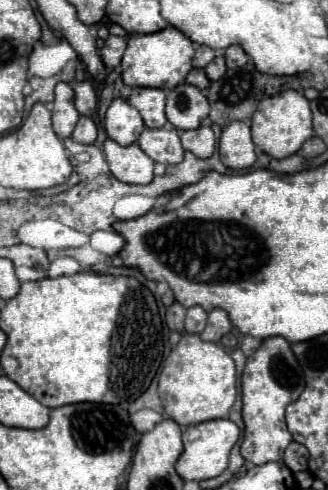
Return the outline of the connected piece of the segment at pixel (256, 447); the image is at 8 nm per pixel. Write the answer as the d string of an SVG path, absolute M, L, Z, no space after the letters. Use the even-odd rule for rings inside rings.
M266 338L260 342L258 350L248 358L242 374L242 416L244 416L244 440L242 456L254 464L268 464L282 460L286 446L292 442L292 434L286 428L284 410L290 402L298 400L304 390L304 372L298 364L290 344L280 338Z

